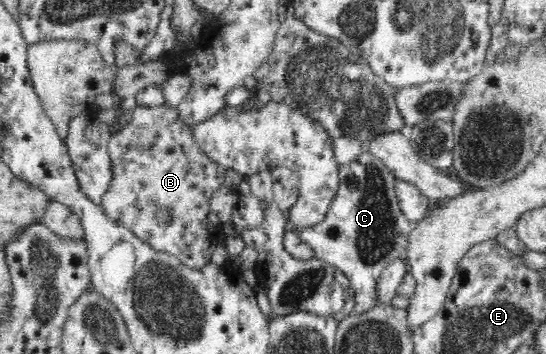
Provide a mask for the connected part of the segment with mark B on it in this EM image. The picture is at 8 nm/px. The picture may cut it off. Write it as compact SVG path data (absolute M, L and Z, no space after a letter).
M138 105L132 120L122 128L113 130L108 152L112 178L107 191L103 192L100 199L106 215L119 220L153 249L175 255L191 270L209 265L213 251L227 238L224 224L217 215L213 226L207 219L210 197L217 188L224 188L226 169L200 151L192 138L190 126L180 117L178 109L166 105L156 107Z

